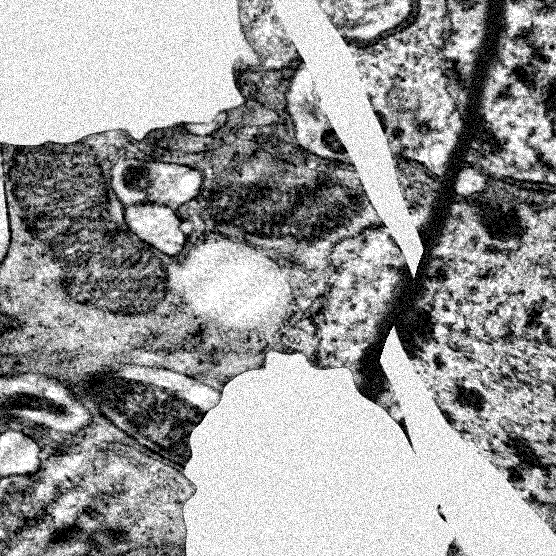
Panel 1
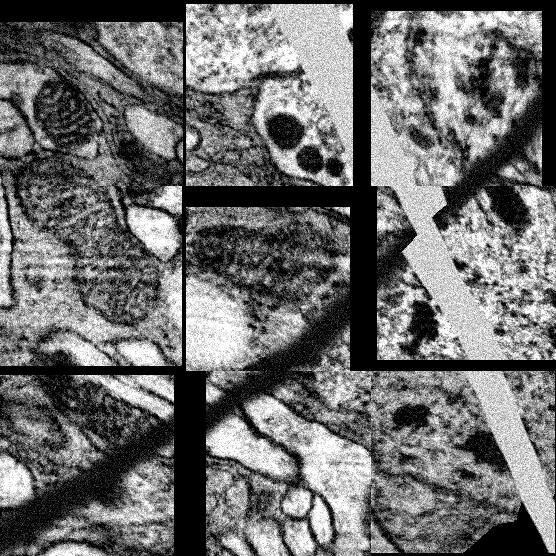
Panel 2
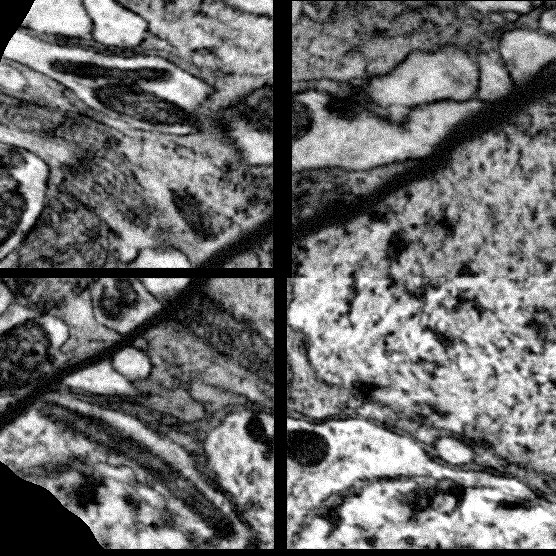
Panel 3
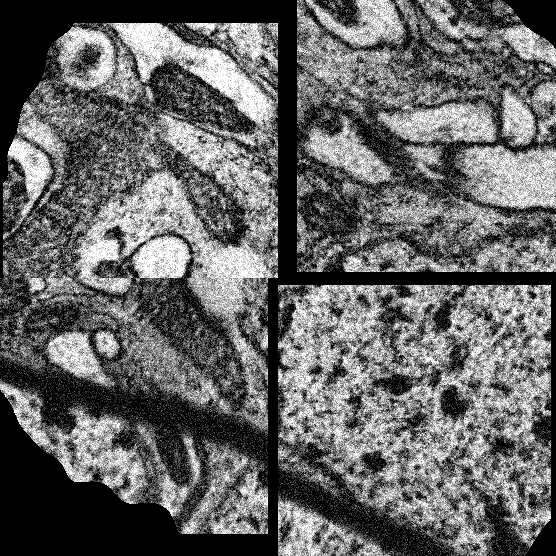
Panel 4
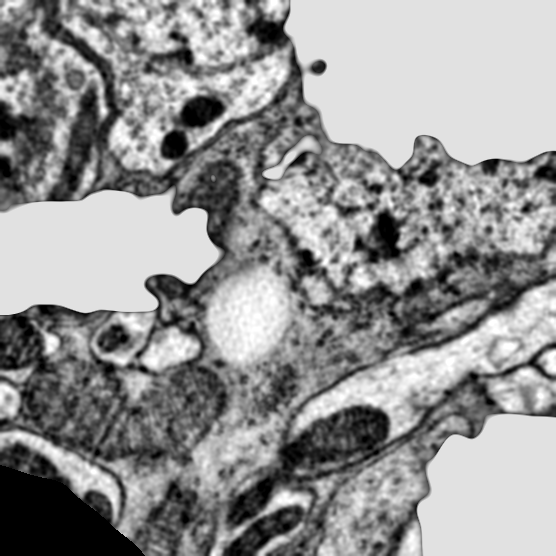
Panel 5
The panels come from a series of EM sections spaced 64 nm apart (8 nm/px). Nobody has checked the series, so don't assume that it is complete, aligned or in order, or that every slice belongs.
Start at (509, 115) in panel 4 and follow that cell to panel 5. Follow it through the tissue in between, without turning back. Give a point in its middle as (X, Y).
(552, 361)

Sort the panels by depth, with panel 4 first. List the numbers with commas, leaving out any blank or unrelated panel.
4, 3, 5, 1, 2

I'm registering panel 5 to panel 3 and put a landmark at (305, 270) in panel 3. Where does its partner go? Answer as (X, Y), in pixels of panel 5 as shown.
(298, 245)

